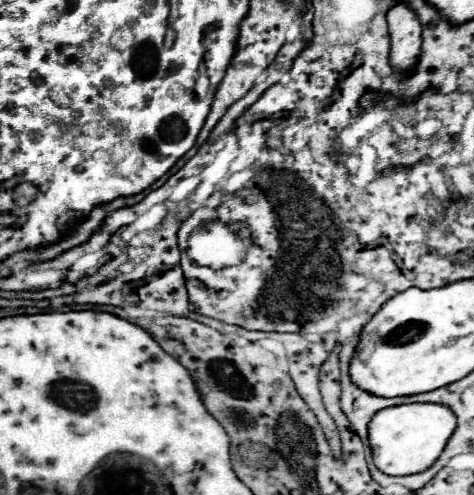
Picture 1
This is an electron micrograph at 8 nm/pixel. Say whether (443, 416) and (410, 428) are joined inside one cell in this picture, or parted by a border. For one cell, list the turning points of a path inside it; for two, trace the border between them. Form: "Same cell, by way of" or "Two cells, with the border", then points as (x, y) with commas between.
Same cell, by way of (426, 421)

